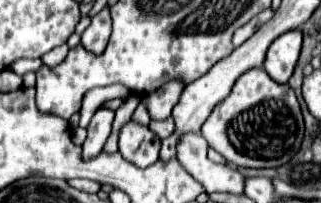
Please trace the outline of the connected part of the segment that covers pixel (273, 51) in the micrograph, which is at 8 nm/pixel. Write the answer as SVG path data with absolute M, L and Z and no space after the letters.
M291 30L281 34L267 50L265 56L267 74L279 84L287 84L295 72L301 48L303 48L301 30Z

